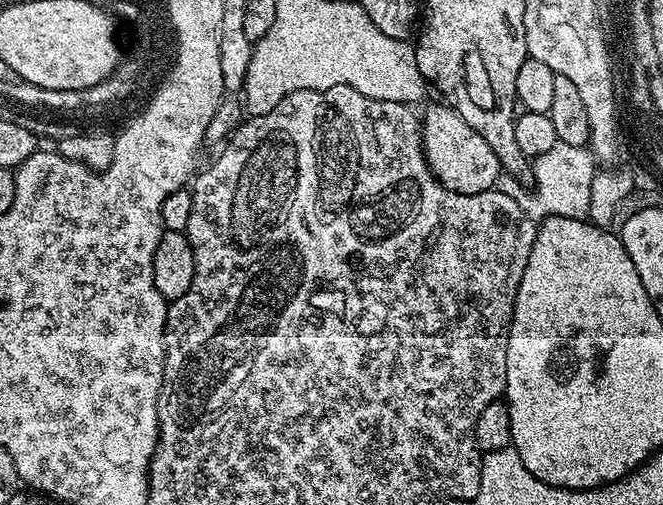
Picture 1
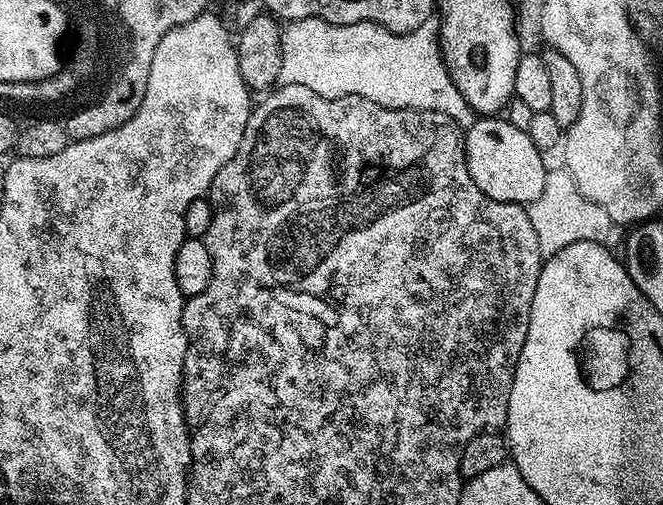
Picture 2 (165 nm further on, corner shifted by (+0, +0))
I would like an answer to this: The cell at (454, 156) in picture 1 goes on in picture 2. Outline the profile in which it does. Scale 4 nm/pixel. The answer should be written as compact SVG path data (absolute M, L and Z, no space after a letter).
M505 118L473 119L464 136L464 157L470 178L474 178L478 190L482 190L482 194L486 194L498 202L507 204L525 206L532 204L534 198L538 198L538 194L542 194L542 186L549 174L549 169L544 168L545 157L534 146L534 142L530 142L527 131L512 126Z

